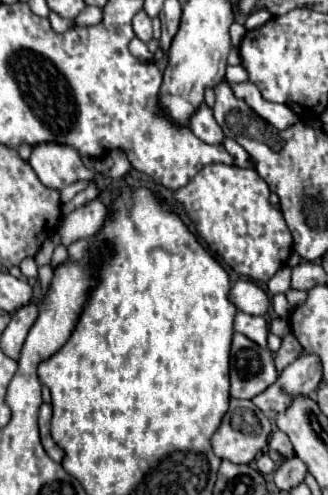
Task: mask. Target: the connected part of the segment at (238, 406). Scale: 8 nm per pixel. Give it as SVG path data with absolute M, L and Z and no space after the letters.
M231 398L231 404L229 404L229 410L227 414L223 416L223 422L221 426L217 428L217 432L213 434L211 438L211 444L213 444L213 450L219 458L225 458L225 460L231 460L235 464L249 464L255 454L267 446L267 440L271 436L271 422L269 418L257 408L253 406L251 400L237 400L237 398Z

